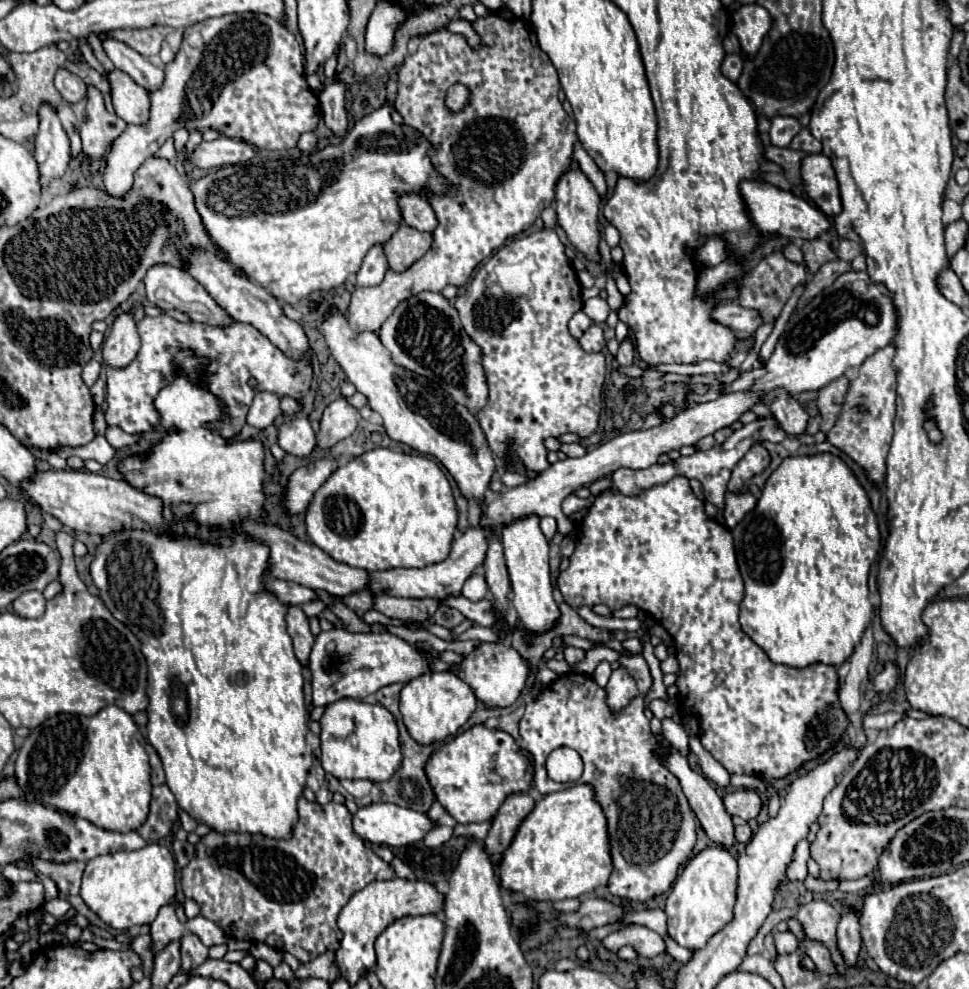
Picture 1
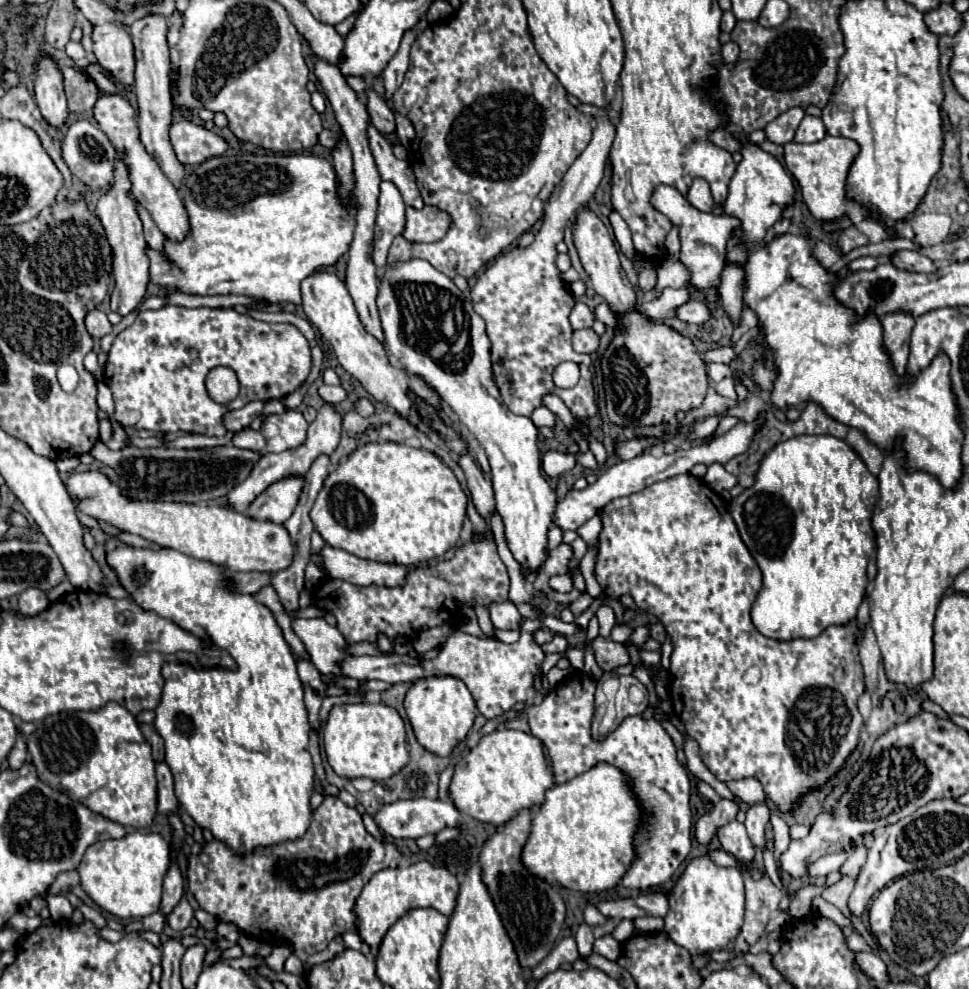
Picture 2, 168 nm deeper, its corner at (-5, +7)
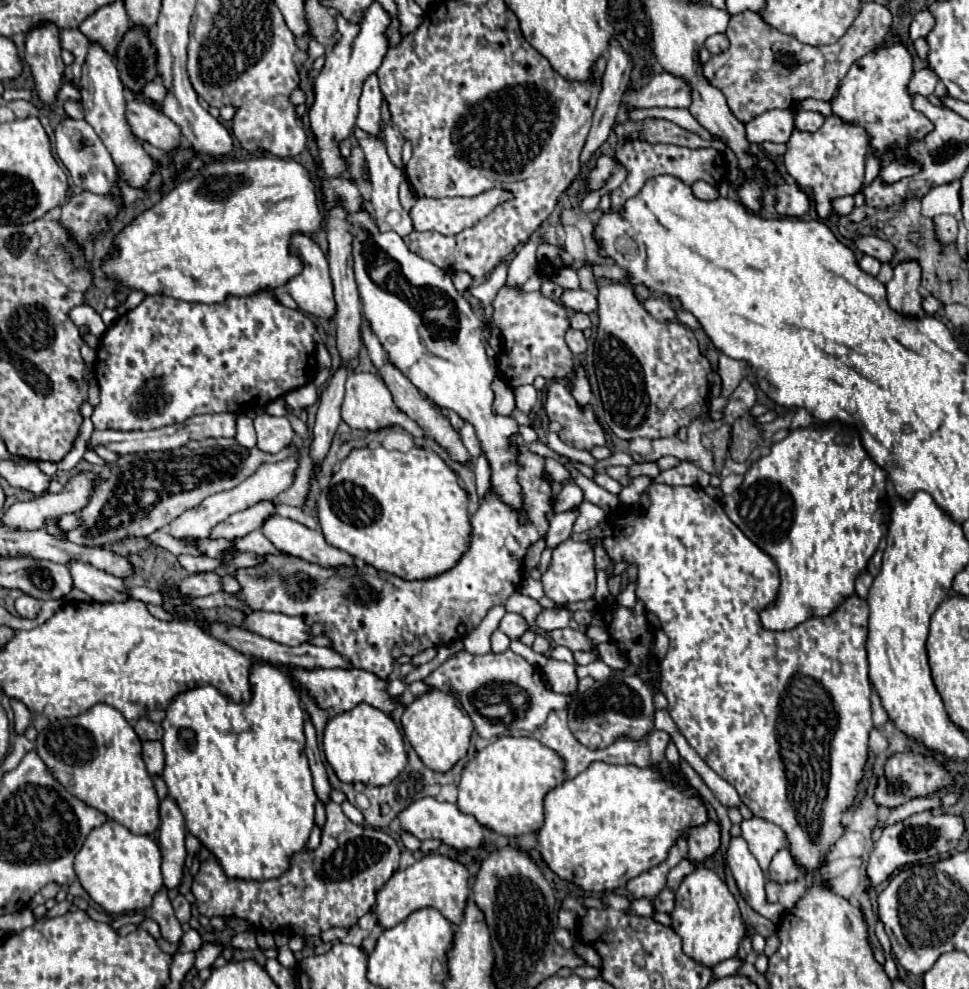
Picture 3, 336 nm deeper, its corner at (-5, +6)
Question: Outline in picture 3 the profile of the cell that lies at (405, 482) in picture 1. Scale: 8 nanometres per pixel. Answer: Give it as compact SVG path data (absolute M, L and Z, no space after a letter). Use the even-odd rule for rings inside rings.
M384 446L352 450L340 464L340 470L334 472L330 484L320 492L318 522L328 544L404 580L432 578L450 570L466 552L470 540L466 490L436 452L416 446L408 452L386 450Z

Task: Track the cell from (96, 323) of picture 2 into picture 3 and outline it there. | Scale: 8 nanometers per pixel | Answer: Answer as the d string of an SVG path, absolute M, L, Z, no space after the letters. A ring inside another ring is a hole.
M82 304L82 306L72 308L70 318L72 318L72 322L74 322L78 328L86 328L86 330L88 330L92 336L96 336L96 338L102 338L104 330L106 330L106 324L102 322L100 314L98 314L92 306L88 306L88 304Z

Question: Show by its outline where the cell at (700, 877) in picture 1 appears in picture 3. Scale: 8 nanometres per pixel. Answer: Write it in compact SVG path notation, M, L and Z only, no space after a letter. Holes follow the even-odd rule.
M702 864L682 880L680 888L676 890L676 906L670 916L674 932L682 938L684 954L694 962L710 968L728 958L734 958L746 934L736 898L728 890L728 884L714 870Z

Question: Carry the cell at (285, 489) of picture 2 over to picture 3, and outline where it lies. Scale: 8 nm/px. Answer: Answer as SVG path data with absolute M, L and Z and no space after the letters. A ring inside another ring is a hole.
M262 500L256 506L236 512L224 522L220 522L212 530L212 538L242 538L254 530L260 530L264 524L264 518L270 518L274 514L274 504L270 500Z

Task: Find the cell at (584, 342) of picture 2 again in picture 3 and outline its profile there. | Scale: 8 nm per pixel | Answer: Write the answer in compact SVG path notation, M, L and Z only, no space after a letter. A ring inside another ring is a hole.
M568 330L566 332L566 344L568 344L568 348L578 356L578 354L584 354L586 352L586 348L588 348L588 342L586 342L586 338L584 338L584 334L580 332L580 330Z

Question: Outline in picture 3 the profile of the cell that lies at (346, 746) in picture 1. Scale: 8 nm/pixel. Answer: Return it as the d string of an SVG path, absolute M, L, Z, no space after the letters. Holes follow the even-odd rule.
M358 704L356 708L328 720L324 730L324 754L336 776L346 784L362 782L386 786L404 770L408 762L400 728L386 712L370 704Z

